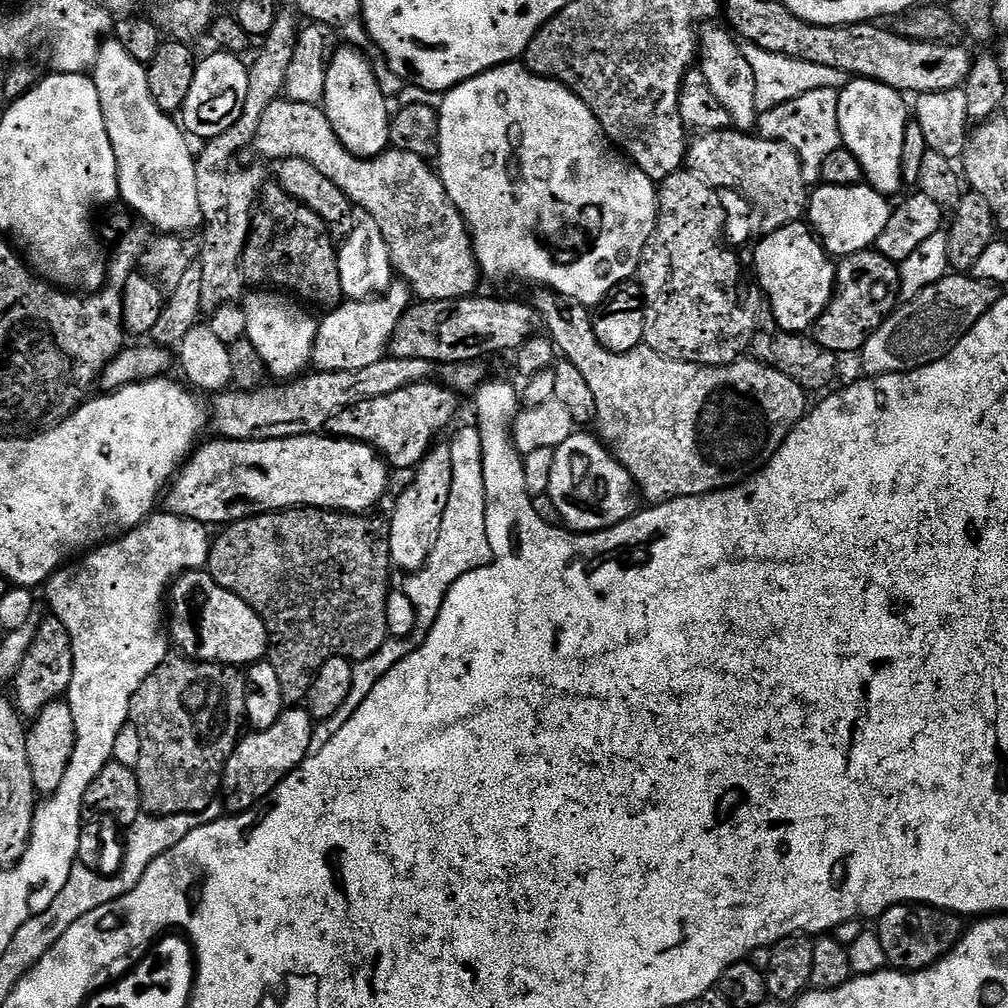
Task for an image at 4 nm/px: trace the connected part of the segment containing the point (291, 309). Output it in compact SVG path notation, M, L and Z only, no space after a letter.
M276 290L249 291L243 297L242 307L245 312L254 314L254 341L267 368L267 375L272 378L277 376L280 379L277 381L280 382L299 377L312 364L312 351L318 327L317 317L312 317L307 312L309 309L291 295L281 294Z

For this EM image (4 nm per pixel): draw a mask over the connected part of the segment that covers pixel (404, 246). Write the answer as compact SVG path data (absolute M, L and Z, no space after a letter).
M287 98L275 100L270 102L270 106L266 106L266 114L262 114L254 148L273 162L302 158L318 166L318 170L322 170L322 174L326 174L326 178L330 178L330 182L334 182L338 190L342 190L359 211L366 213L369 220L378 222L378 230L382 230L382 238L386 238L388 251L392 254L395 271L405 276L401 277L421 301L462 299L471 297L477 291L476 283L481 283L482 273L476 263L476 251L472 249L468 224L454 202L450 202L437 169L433 165L431 168L428 165L431 163L425 157L394 147L389 147L388 151L377 156L352 156L350 150L342 146L338 134L334 134L334 126L330 126L330 118L323 107Z

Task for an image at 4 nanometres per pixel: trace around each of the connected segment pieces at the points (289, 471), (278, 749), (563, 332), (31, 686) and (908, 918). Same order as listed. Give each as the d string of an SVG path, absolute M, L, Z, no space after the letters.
M317 434L315 436L295 436L281 440L226 440L212 438L209 444L201 443L192 455L180 465L170 487L166 492L167 511L182 520L196 520L205 526L220 524L227 526L236 520L244 520L247 516L259 516L261 512L281 512L284 508L327 508L329 512L355 512L368 514L384 495L390 492L390 468L383 456L376 449L361 440L341 440L339 436L331 434Z
M288 706L278 722L266 730L249 731L236 745L224 767L222 803L229 813L249 812L270 793L313 751L314 719L307 707Z
M541 287L533 292L536 293L530 297L530 303L541 312L547 335L551 337L559 355L563 359L569 360L574 366L578 366L582 378L586 378L591 392L594 393L594 406L596 407L594 428L597 428L595 431L598 433L600 443L612 453L612 457L632 476L639 495L643 499L645 496L648 502L652 504L662 504L666 500L677 500L683 496L704 496L707 492L718 492L721 488L731 488L732 485L739 484L741 480L748 479L749 476L768 463L768 459L782 446L782 442L787 438L789 432L796 427L797 422L809 411L809 393L805 388L798 382L791 380L786 374L782 374L778 369L772 368L759 359L747 360L747 358L741 358L734 361L733 364L723 364L715 368L709 364L687 364L681 360L666 360L654 350L643 346L629 352L611 352L602 346L602 342L598 342L596 331L592 325L593 313L590 311L589 305L570 302L567 296L559 296L551 288Z
M48 614L41 619L38 634L26 654L16 675L14 703L20 709L21 716L35 718L50 702L61 699L67 693L74 674L74 650L66 626L57 616Z
M899 904L886 910L877 924L880 925L875 925L874 931L882 938L889 965L901 972L917 972L937 964L966 931L965 921L957 913L929 904Z

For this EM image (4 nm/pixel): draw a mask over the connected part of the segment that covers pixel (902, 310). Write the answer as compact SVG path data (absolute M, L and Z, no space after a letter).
M949 274L922 294L905 299L872 332L862 349L864 368L869 377L885 376L891 372L909 372L926 366L952 347L970 325L997 302L998 292L991 283L973 278L968 274Z

